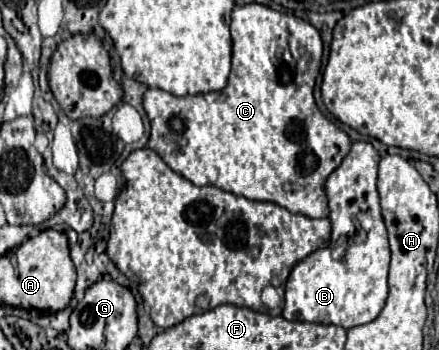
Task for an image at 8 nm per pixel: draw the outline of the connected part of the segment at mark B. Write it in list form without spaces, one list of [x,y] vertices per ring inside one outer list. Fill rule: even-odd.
[[[355,141],[341,165],[329,175],[325,193],[331,211],[331,241],[327,249],[311,253],[293,267],[285,285],[285,319],[351,329],[375,321],[385,307],[391,251],[375,187],[377,165],[375,147],[367,141]]]

